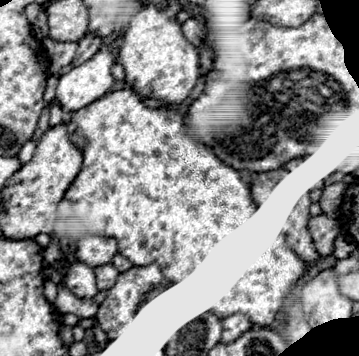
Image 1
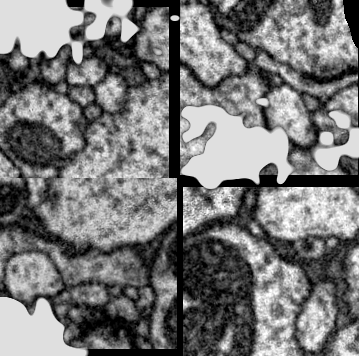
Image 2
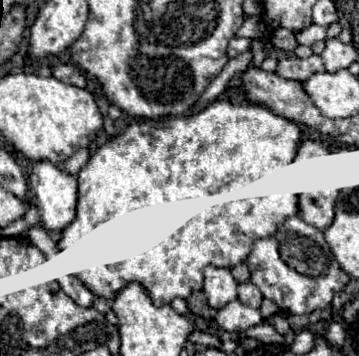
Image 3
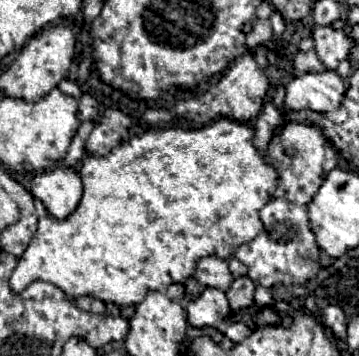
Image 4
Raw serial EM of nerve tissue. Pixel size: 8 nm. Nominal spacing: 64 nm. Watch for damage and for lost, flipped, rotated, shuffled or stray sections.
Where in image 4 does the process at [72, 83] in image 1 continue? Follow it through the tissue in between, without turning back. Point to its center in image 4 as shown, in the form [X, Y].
[60, 190]

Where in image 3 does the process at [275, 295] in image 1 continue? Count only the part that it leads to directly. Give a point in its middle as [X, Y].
[172, 184]

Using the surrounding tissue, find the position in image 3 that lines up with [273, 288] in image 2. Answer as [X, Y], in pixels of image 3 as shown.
[106, 49]

